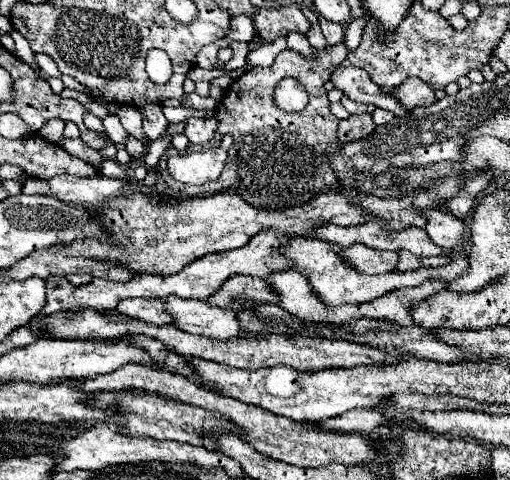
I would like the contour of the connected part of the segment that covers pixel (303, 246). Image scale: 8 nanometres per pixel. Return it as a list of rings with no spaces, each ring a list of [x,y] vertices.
[[[293,240],[293,244],[289,244],[289,256],[293,254],[295,266],[299,272],[305,272],[305,276],[309,276],[309,282],[313,284],[313,290],[321,296],[321,300],[325,304],[331,306],[339,306],[339,304],[361,304],[361,302],[371,302],[391,290],[397,288],[413,288],[413,286],[421,286],[427,280],[441,280],[445,284],[451,284],[457,276],[463,276],[469,270],[469,260],[459,256],[455,258],[451,264],[441,266],[441,268],[417,268],[413,272],[387,272],[387,274],[379,274],[379,276],[369,276],[363,274],[359,270],[355,270],[341,254],[339,254],[339,246],[333,242],[325,242],[325,240]]]

